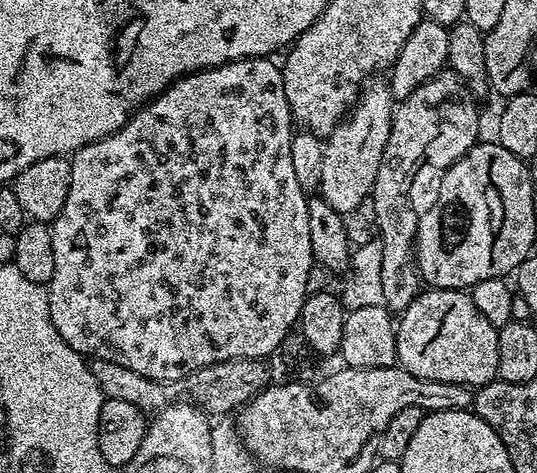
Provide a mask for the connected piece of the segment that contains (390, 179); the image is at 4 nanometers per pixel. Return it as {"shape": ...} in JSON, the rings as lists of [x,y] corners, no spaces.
{"shape":[[[442,70],[438,72],[437,75],[431,77],[427,82],[423,82],[423,86],[416,88],[406,100],[400,101],[400,103],[394,107],[393,121],[391,121],[391,134],[387,138],[387,146],[383,150],[383,162],[379,162],[379,174],[375,174],[375,186],[373,187],[373,195],[371,197],[371,205],[373,204],[373,212],[379,228],[377,234],[383,246],[382,286],[386,298],[386,307],[389,308],[390,311],[404,311],[421,290],[420,272],[413,263],[419,222],[419,218],[416,216],[417,210],[414,210],[413,207],[415,207],[416,204],[421,204],[420,206],[432,205],[435,200],[435,182],[440,181],[443,173],[459,158],[463,158],[467,154],[467,150],[471,150],[473,145],[478,143],[477,104],[473,99],[475,99],[474,93],[467,87],[466,81],[460,80],[454,72]]]}

